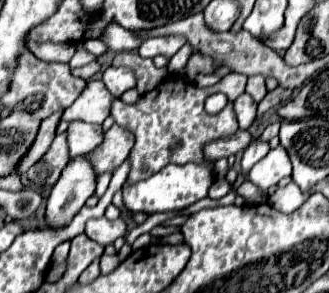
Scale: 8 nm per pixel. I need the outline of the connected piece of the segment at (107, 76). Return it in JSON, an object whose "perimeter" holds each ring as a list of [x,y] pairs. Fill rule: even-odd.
{"perimeter":[[[114,66],[104,70],[102,82],[106,84],[112,96],[120,96],[124,90],[136,86],[136,78],[134,78],[134,72],[130,72],[130,68],[114,68]]]}

